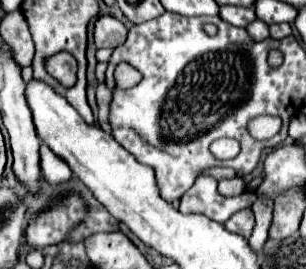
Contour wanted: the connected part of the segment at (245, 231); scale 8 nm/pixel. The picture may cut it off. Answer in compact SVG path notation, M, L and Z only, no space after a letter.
M251 208L239 210L237 214L233 214L225 224L223 224L229 232L233 234L241 234L243 238L249 238L253 232L253 212Z

